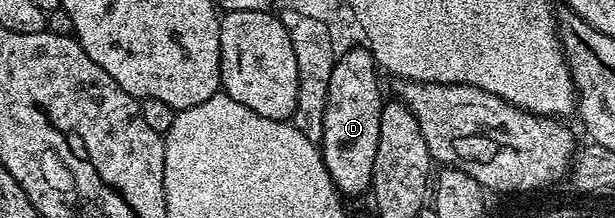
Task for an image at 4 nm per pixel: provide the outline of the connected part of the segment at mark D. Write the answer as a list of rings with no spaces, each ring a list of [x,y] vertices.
[[[362,48],[338,54],[324,99],[321,160],[335,189],[347,197],[359,197],[371,188],[373,159],[377,159],[377,135],[381,135],[381,111],[385,104],[375,75],[375,59],[370,48]]]

